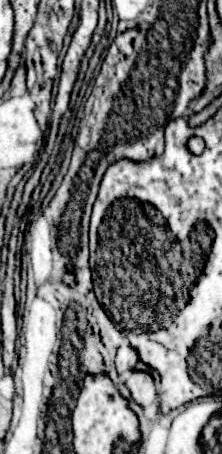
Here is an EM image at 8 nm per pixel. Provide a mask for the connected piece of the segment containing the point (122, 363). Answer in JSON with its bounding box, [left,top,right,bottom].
[116,343,138,373]

